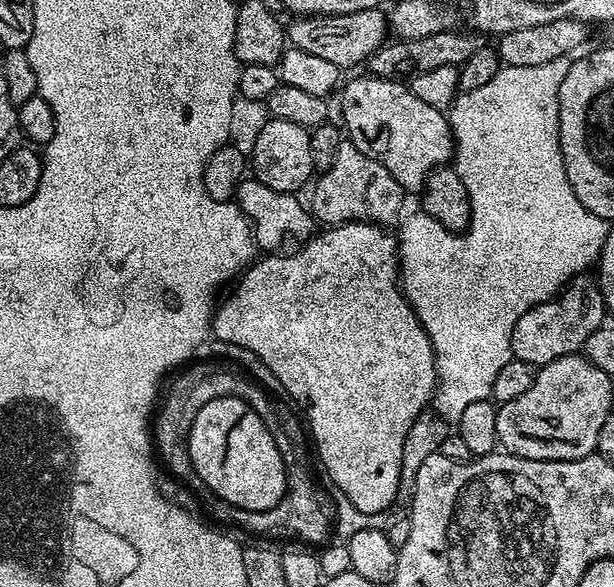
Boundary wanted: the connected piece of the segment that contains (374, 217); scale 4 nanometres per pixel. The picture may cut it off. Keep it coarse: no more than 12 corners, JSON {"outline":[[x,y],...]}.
{"outline":[[343,142],[313,181],[322,226],[397,225],[407,196],[377,158]]}

